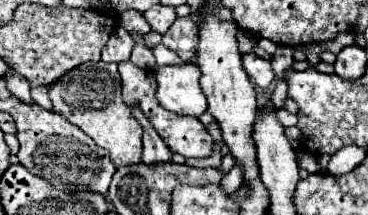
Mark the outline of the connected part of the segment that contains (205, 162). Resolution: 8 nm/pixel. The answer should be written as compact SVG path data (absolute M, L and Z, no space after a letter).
M224 141L215 143L211 157L204 159L190 158L186 160L186 165L195 168L209 168L209 167L219 167L222 161L221 148L225 145Z

